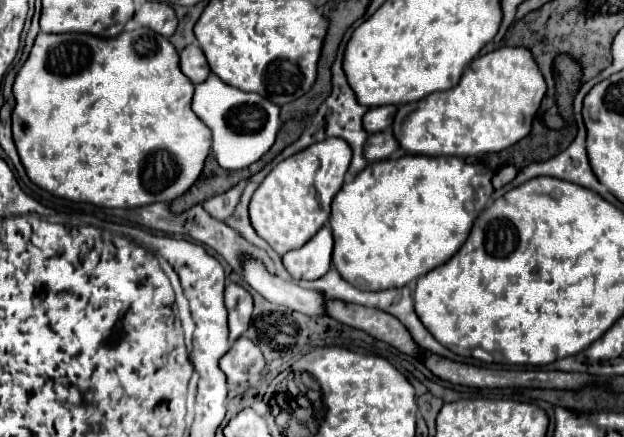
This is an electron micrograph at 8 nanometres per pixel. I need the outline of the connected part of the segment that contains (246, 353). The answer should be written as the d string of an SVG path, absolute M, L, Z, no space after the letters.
M246 336L238 338L234 346L220 360L220 370L226 374L230 384L242 384L248 378L260 374L264 368L264 356L260 348Z

